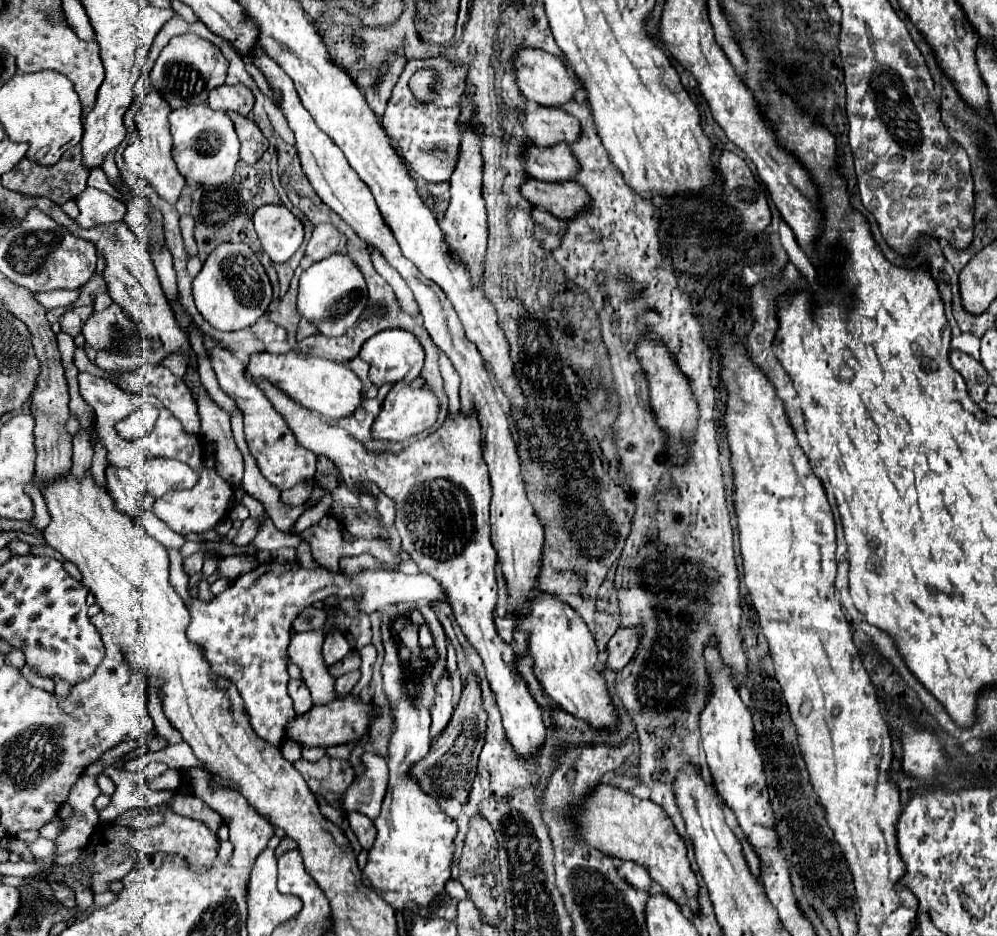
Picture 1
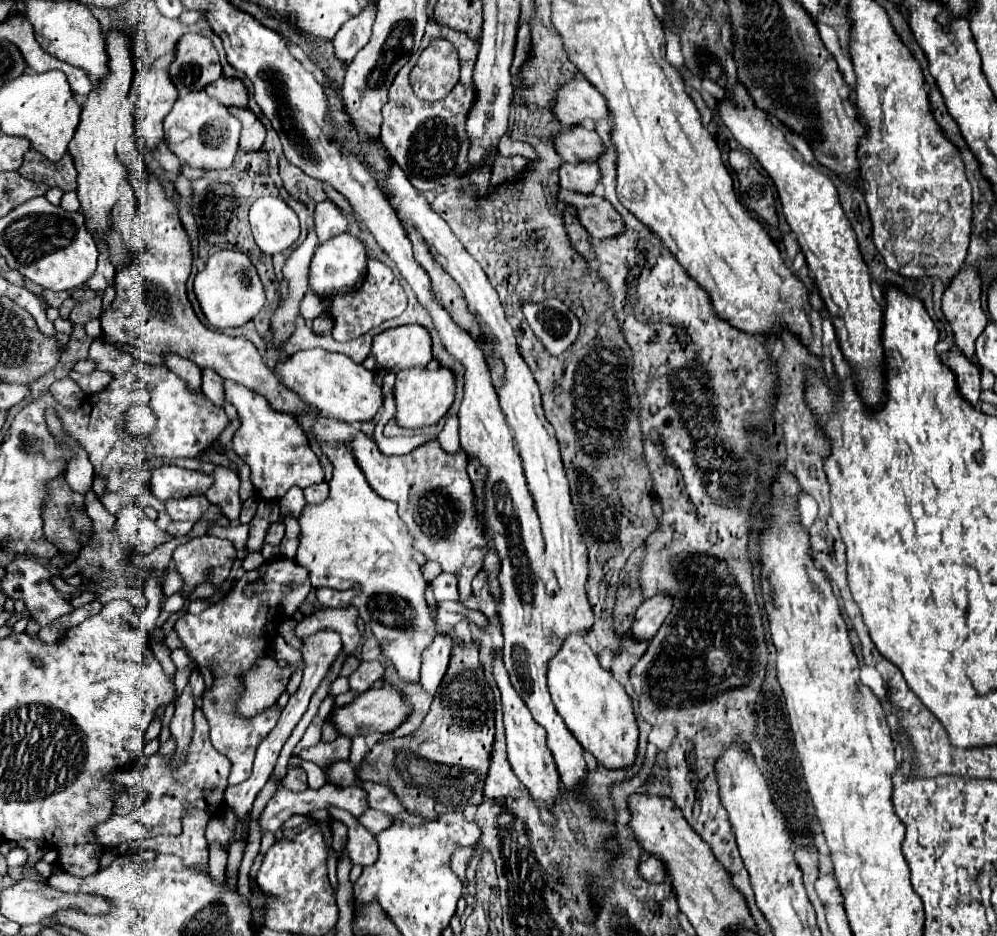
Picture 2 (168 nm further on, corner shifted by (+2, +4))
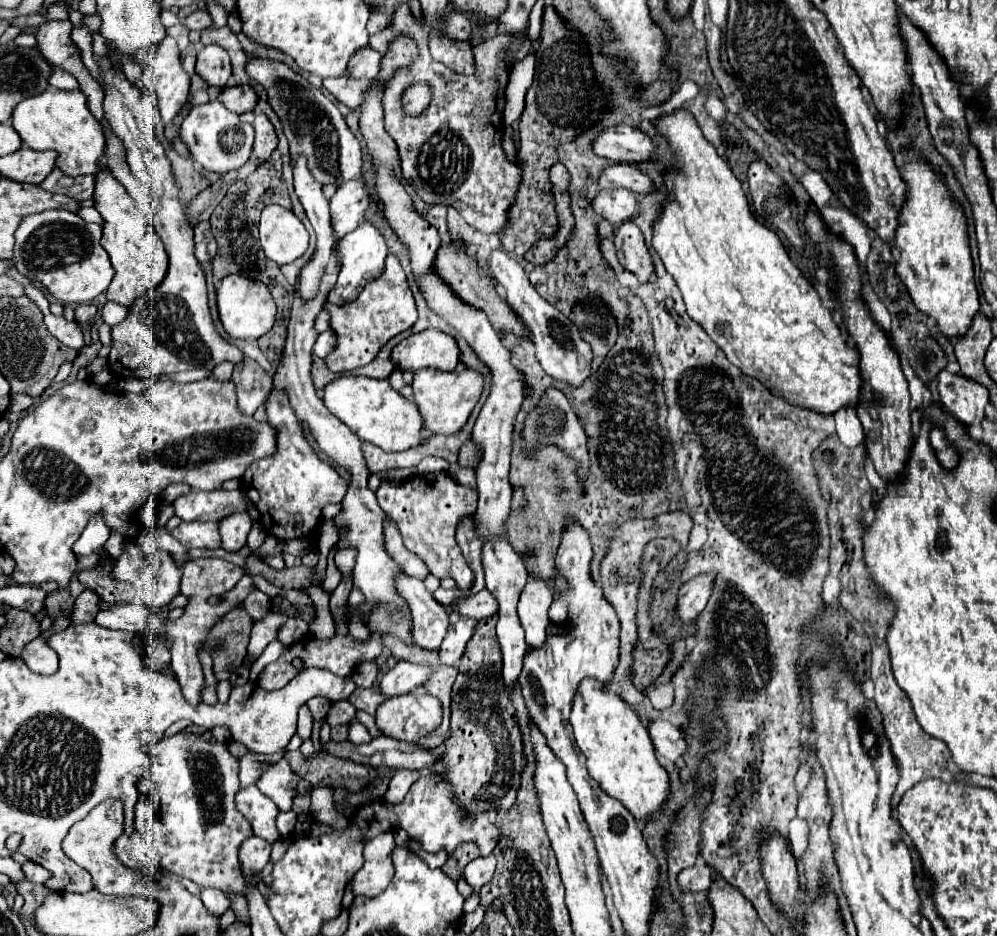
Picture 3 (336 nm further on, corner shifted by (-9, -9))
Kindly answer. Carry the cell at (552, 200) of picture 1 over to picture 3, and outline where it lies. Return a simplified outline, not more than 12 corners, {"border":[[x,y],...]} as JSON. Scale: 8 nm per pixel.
{"border":[[636,224],[614,228],[620,264],[640,282],[654,274]]}

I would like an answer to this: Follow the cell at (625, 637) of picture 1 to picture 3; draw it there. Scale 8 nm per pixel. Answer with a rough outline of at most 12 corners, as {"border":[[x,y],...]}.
{"border":[[712,578],[680,586],[676,618],[692,624],[710,598]]}

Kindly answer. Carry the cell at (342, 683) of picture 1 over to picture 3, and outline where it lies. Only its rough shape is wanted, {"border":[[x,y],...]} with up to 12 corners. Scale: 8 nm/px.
{"border":[[398,662],[380,676],[378,690],[392,698],[418,688],[428,666]]}

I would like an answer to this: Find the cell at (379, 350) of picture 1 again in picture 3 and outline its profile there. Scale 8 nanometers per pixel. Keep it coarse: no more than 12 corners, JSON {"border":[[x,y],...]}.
{"border":[[438,330],[408,336],[392,350],[400,370],[450,372],[460,360],[452,336]]}

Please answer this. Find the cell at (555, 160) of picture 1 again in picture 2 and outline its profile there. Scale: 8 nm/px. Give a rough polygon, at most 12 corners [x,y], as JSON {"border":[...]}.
{"border":[[597,163],[561,167],[561,187],[593,193],[601,181]]}

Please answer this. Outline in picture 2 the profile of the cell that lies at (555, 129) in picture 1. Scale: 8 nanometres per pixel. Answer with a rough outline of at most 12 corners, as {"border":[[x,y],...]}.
{"border":[[593,129],[555,137],[567,163],[597,161],[605,145]]}

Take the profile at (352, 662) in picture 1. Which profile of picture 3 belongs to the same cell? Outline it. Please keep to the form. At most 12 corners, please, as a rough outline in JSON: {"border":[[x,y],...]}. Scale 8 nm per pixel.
{"border":[[356,688],[348,698],[358,710],[374,714],[384,696],[374,688]]}

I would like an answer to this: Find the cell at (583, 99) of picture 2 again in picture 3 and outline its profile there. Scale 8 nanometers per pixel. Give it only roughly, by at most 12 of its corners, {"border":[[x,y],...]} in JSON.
{"border":[[628,124],[604,128],[594,154],[614,162],[658,160],[646,134]]}

